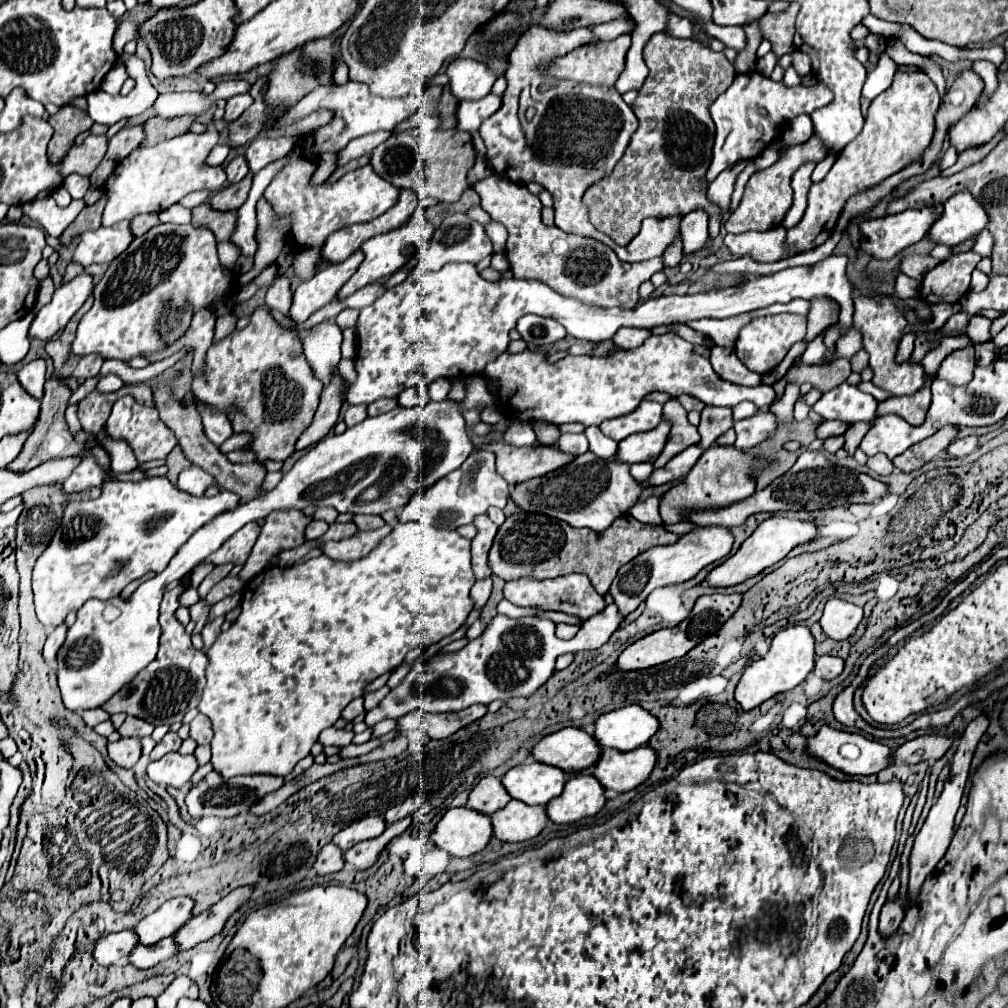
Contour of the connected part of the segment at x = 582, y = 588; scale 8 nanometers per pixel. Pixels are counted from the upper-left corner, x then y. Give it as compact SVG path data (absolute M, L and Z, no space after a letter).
M578 573L556 577L556 579L546 579L546 581L530 579L530 577L512 579L512 581L506 581L506 585L504 585L504 597L518 607L534 607L540 611L562 611L562 613L578 617L580 621L594 617L596 613L600 613L606 607L604 597L594 591L590 579L586 575L578 575Z

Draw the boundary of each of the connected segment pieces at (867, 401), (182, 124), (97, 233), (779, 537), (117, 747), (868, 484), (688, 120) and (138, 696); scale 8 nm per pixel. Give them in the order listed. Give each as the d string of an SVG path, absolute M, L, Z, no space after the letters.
M842 383L836 389L822 395L822 399L812 407L824 419L840 419L848 423L872 421L876 415L876 399L862 393L860 389Z
M190 115L184 117L172 117L172 119L162 119L162 117L152 117L144 123L146 127L146 141L142 145L154 145L164 139L172 139L176 135L182 135L190 127Z
M120 221L112 227L100 227L80 235L80 243L72 261L88 267L92 263L112 263L132 243L130 221Z
M772 515L764 523L758 525L758 529L742 543L742 547L734 555L730 555L722 565L714 567L708 573L706 581L712 587L732 587L732 585L744 583L746 579L758 575L764 569L772 567L774 563L782 561L796 545L808 543L808 541L812 541L816 537L818 537L818 527L814 523L798 521L798 519L788 519L788 517L782 517L782 515Z
M118 739L116 743L108 743L108 753L118 767L130 769L142 755L142 743L140 739Z
M806 449L794 467L772 481L766 489L756 491L748 499L742 499L738 503L732 503L730 507L722 507L718 511L694 511L686 513L684 519L694 525L724 525L724 527L736 527L742 525L750 515L768 511L768 513L780 513L780 511L814 511L814 509L826 509L836 505L850 505L850 503L872 503L880 497L884 497L888 487L876 479L872 479L866 473L858 473L846 467L838 467L830 463L822 451L810 451Z
M656 33L648 39L644 45L644 63L648 67L648 77L632 103L632 111L638 117L638 129L612 173L592 183L584 193L584 203L590 209L590 221L618 245L626 245L640 231L644 217L684 217L694 209L702 209L710 217L709 236L715 239L720 232L722 209L706 197L706 167L710 165L710 151L714 147L714 123L708 107L730 87L736 77L735 69L723 52L714 52L690 39L674 39L666 33Z
M192 571L186 573L180 581L178 587L172 591L164 593L162 605L160 605L160 627L162 627L162 635L160 635L160 649L156 659L144 667L132 681L128 687L122 687L122 691L114 693L104 705L102 709L108 715L114 713L126 713L138 719L146 719L152 725L172 725L182 721L182 717L198 707L202 689L204 689L204 671L208 665L208 659L202 651L196 651L190 643L190 635L186 633L186 629L182 627L182 623L174 617L174 611L180 607L178 599L182 595L182 591L186 589L186 581L190 579Z

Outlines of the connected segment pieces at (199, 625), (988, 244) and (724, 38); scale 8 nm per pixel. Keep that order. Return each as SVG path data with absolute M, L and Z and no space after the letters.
M201 600L198 603L195 603L194 605L189 607L191 620L193 620L196 624L192 632L192 635L201 632L202 628L204 627L207 621L212 606L209 605L208 607L204 607L204 606L205 606L205 602Z
M984 229L984 231L980 233L980 237L978 237L976 245L972 247L972 251L980 253L982 257L990 257L990 253L992 253L992 245L994 245L994 239L992 239L992 235Z
M708 21L703 26L704 31L714 38L722 41L727 47L741 51L746 46L746 35L741 26L722 27Z

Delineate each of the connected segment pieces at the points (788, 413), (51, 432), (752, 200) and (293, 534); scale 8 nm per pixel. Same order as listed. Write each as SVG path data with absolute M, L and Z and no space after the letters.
M788 383L782 399L770 407L770 411L776 415L778 423L788 423L788 421L794 419L792 417L792 407L794 407L798 395L800 395L800 385L798 383Z
M52 377L46 385L44 385L44 397L42 397L42 409L40 409L40 419L38 425L34 429L34 433L28 437L22 453L18 455L18 459L14 459L6 469L8 471L30 471L38 465L42 465L44 461L50 459L64 459L64 457L82 457L86 451L86 443L76 443L72 439L72 435L68 433L66 421L64 421L64 411L70 399L70 389L60 383L60 377Z
M812 135L806 143L802 145L794 145L794 147L784 147L782 143L774 143L774 147L780 151L780 159L764 169L764 171L756 171L748 183L746 183L746 189L744 189L744 195L742 195L742 201L738 205L738 209L728 215L724 227L728 233L744 233L744 231L768 231L768 229L774 229L782 223L786 211L790 209L792 205L792 187L790 187L790 179L794 175L794 171L806 163L806 161L814 161L814 163L820 163L828 153L830 149L826 149L826 145L816 137Z
M284 511L284 513L270 513L264 517L262 533L240 571L242 581L254 579L258 573L266 569L266 563L274 555L284 549L294 549L304 545L304 529L312 519L306 517L302 511Z

